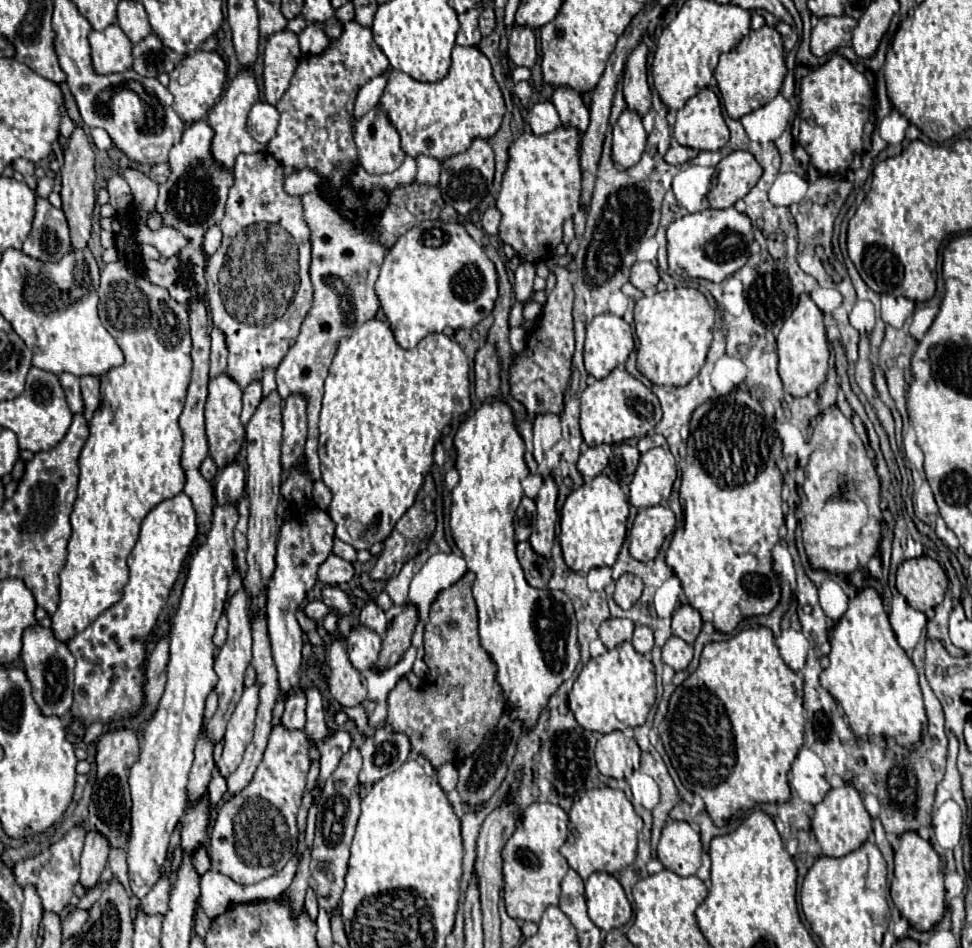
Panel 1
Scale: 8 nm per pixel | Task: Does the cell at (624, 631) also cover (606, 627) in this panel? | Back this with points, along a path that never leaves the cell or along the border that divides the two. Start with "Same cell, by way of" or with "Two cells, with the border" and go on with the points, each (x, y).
Same cell, by way of (617, 639)

